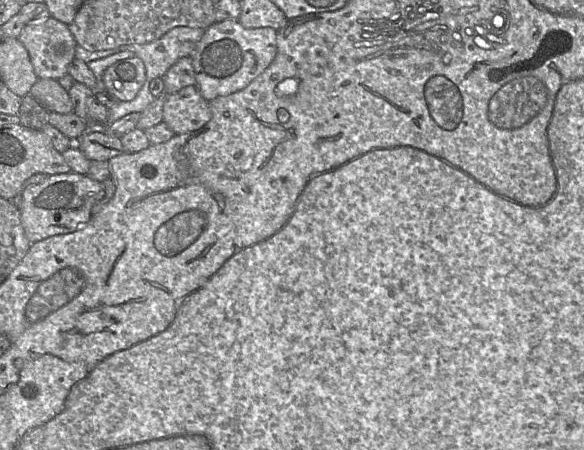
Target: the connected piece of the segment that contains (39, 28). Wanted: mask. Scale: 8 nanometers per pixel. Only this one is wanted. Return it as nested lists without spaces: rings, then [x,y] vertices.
[[[50,16],[40,22],[26,24],[18,39],[27,49],[38,79],[59,80],[68,74],[68,67],[75,58],[77,46],[69,25]]]

